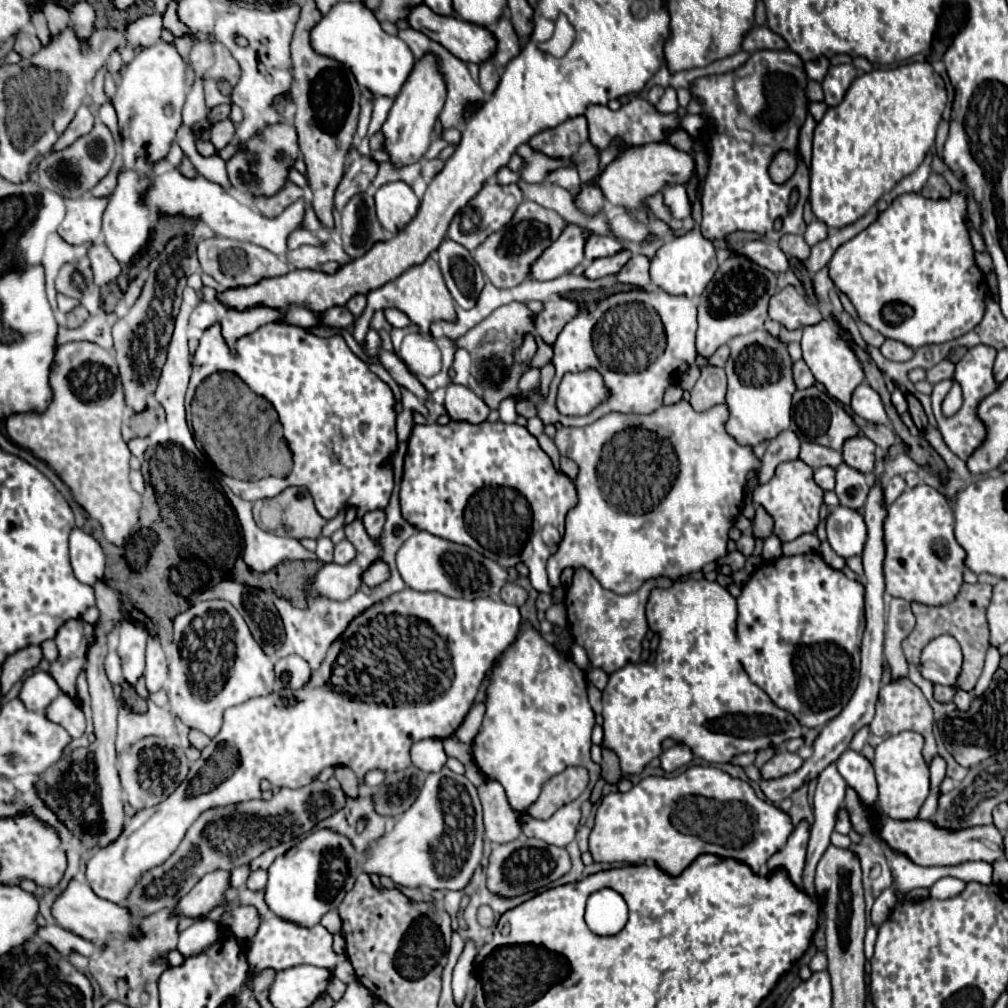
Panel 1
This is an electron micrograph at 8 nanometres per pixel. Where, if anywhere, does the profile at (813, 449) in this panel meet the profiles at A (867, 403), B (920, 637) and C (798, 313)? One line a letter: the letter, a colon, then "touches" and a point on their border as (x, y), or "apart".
A: apart
B: apart
C: apart

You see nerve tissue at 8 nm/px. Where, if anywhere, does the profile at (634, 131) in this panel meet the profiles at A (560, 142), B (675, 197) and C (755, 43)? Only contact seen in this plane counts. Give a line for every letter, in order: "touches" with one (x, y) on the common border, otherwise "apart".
A: touches (587, 127)
B: apart
C: apart

